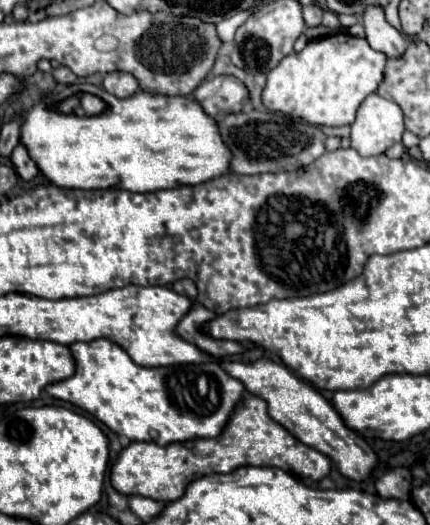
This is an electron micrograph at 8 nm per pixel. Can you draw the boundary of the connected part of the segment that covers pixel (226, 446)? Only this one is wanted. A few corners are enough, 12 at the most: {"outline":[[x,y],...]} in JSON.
{"outline":[[239,401],[223,441],[133,441],[111,467],[123,495],[179,499],[207,473],[279,467],[313,485],[327,455]]}

